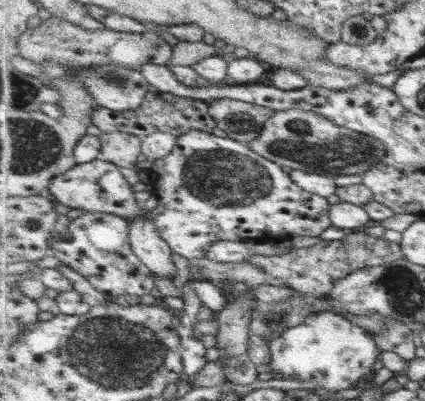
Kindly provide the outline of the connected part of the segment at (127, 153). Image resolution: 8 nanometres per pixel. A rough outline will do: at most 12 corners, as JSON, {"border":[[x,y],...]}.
{"border":[[101,132],[99,160],[133,168],[142,138]]}

